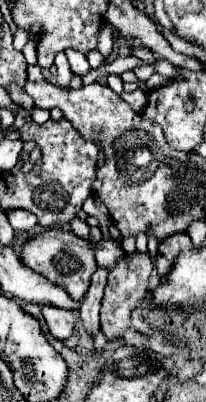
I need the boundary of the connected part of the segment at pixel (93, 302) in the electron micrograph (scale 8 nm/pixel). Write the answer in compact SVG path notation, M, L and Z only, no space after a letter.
M96 268L94 276L90 278L90 288L80 302L80 306L82 306L80 308L80 318L82 318L84 328L90 336L100 330L98 312L100 312L100 300L102 300L104 288L106 288L106 276L108 276L106 268Z

